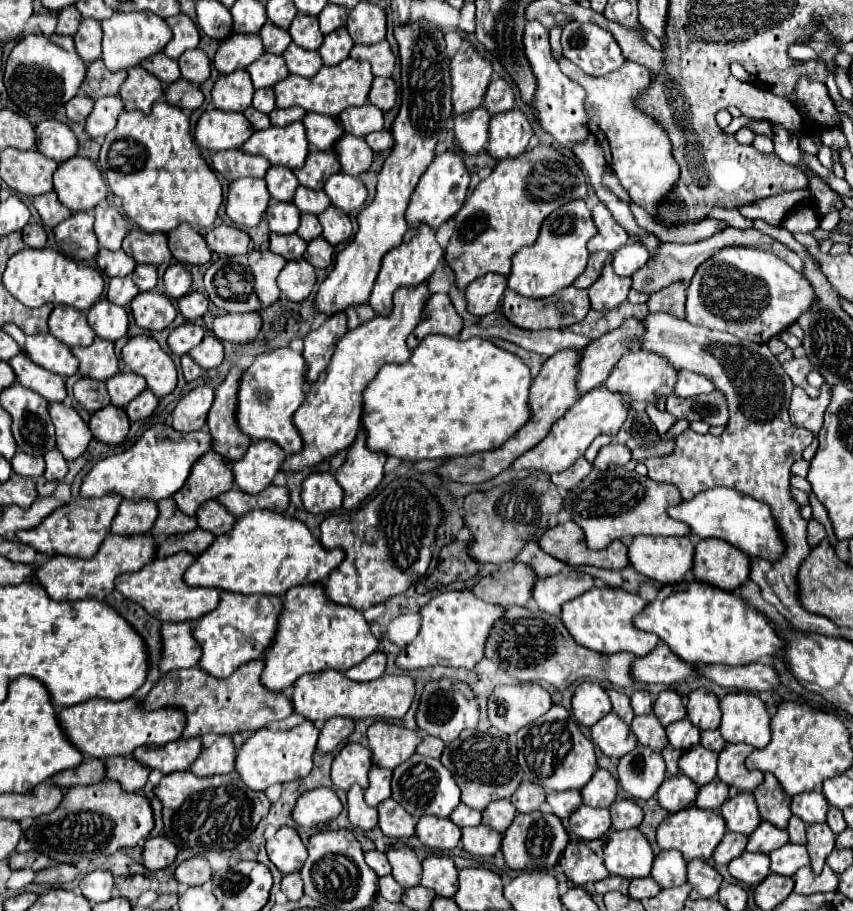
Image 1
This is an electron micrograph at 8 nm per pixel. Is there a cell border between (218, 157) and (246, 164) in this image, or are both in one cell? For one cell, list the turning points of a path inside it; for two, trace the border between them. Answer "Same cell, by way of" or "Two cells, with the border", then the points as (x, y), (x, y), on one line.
Same cell, by way of (239, 157)

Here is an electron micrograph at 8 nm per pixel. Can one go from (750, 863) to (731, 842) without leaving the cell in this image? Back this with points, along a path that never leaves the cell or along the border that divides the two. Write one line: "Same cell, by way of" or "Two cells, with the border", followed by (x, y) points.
Two cells, with the border (728, 865), (729, 862), (731, 862), (731, 860), (738, 858), (739, 856), (741, 856), (741, 854), (743, 854), (743, 852), (746, 851)

